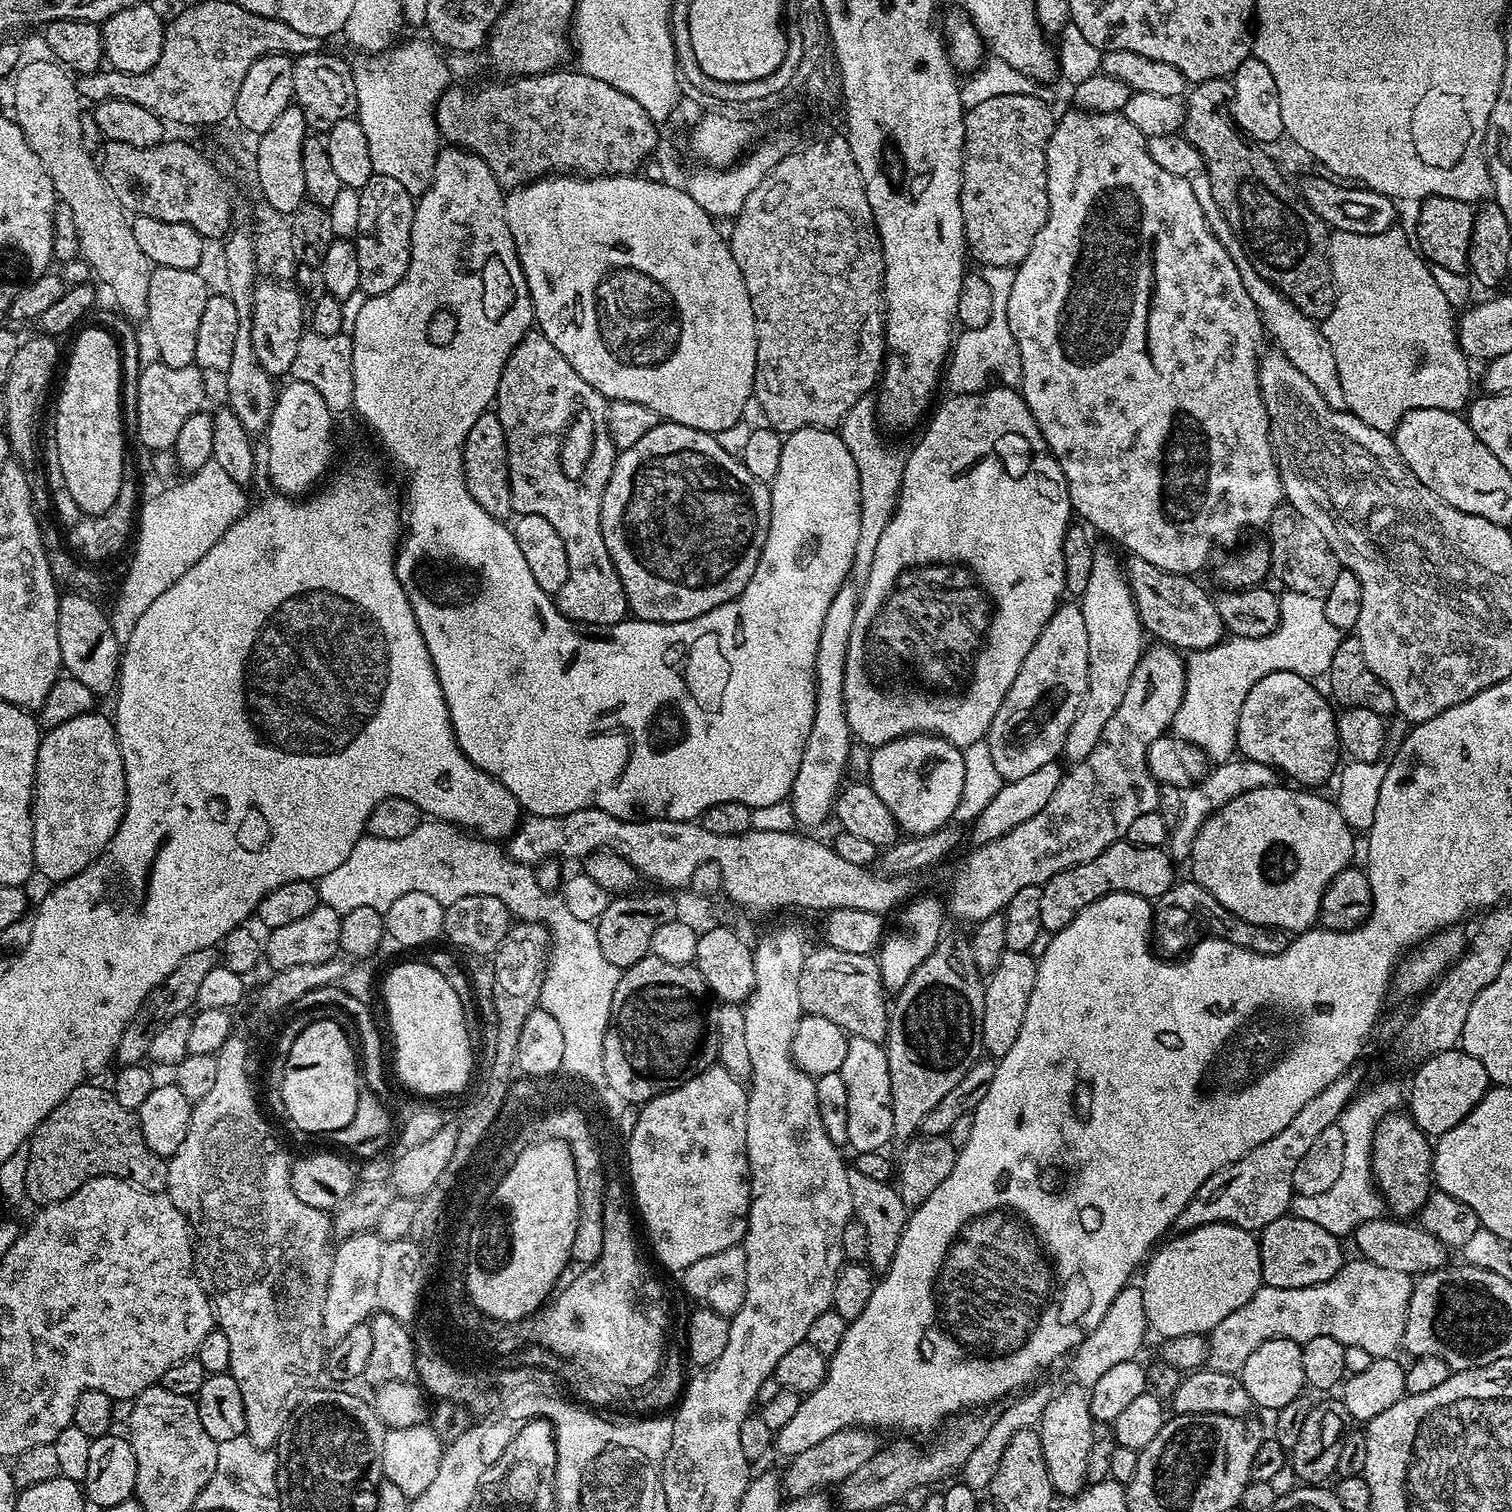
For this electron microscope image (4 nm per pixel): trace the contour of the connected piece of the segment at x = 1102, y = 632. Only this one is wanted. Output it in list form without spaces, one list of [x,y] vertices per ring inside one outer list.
[[[1097,551],[1094,570],[1090,570],[1090,582],[1078,603],[1082,618],[1086,618],[1086,642],[1090,642],[1090,658],[1086,694],[1082,698],[1082,706],[1078,706],[1078,714],[1074,714],[1074,722],[1070,722],[1062,753],[1069,765],[1082,762],[1086,754],[1098,746],[1102,730],[1106,730],[1106,722],[1110,722],[1114,710],[1118,710],[1122,703],[1126,686],[1130,686],[1130,674],[1134,674],[1134,666],[1138,666],[1146,647],[1146,633],[1138,618],[1128,577],[1114,553]]]

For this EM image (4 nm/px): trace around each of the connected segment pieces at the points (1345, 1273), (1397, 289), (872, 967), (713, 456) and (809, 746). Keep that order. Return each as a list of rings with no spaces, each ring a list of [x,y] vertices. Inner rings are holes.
[[[1363,1258],[1349,1259],[1326,1282],[1318,1286],[1302,1286],[1294,1290],[1275,1288],[1264,1284],[1234,1314],[1226,1314],[1218,1326],[1214,1326],[1207,1333],[1208,1341],[1208,1363],[1207,1367],[1223,1372],[1239,1373],[1241,1366],[1262,1346],[1262,1342],[1270,1342],[1274,1338],[1286,1338],[1295,1344],[1304,1345],[1310,1342],[1310,1338],[1325,1336],[1342,1342],[1345,1346],[1357,1344],[1366,1350],[1366,1354],[1372,1357],[1392,1356],[1395,1348],[1399,1349],[1404,1342],[1404,1331],[1406,1330],[1406,1310],[1410,1306],[1410,1294],[1412,1293],[1413,1277],[1402,1274],[1402,1270],[1390,1270],[1386,1266],[1374,1266],[1374,1262]]]
[[[1394,226],[1390,230],[1376,235],[1350,234],[1349,232],[1338,231],[1333,231],[1329,235],[1328,261],[1332,264],[1332,279],[1336,282],[1336,305],[1322,322],[1326,342],[1330,342],[1330,350],[1334,350],[1334,362],[1338,362],[1338,378],[1342,382],[1344,408],[1353,412],[1362,422],[1366,422],[1366,426],[1389,434],[1395,433],[1400,420],[1410,410],[1437,408],[1438,410],[1459,413],[1470,400],[1470,395],[1468,396],[1468,364],[1470,365],[1470,360],[1464,355],[1464,351],[1460,348],[1456,338],[1458,320],[1454,315],[1452,304],[1446,302],[1446,294],[1442,294],[1442,290],[1434,282],[1434,274],[1428,261],[1417,251],[1409,235],[1407,238],[1399,228]]]
[[[819,947],[805,955],[802,974],[798,974],[801,1013],[828,1018],[849,1037],[883,1041],[888,1034],[890,1000],[880,977],[879,963],[866,954],[846,954],[846,950]]]
[[[661,422],[650,430],[643,438],[638,438],[634,446],[623,449],[614,462],[614,470],[610,474],[610,482],[606,482],[606,490],[602,494],[602,538],[606,538],[606,550],[618,570],[618,578],[624,587],[631,615],[637,620],[649,620],[659,624],[686,622],[690,618],[698,618],[742,594],[746,590],[746,582],[754,574],[758,566],[758,558],[762,554],[762,546],[766,542],[766,534],[770,530],[770,510],[772,509],[772,490],[769,485],[758,482],[750,470],[734,456],[726,454],[722,446],[718,446],[715,435],[711,432],[694,430],[690,426]]]
[[[853,570],[838,590],[838,594],[834,594],[830,610],[826,610],[826,622],[822,626],[816,651],[816,713],[790,797],[792,819],[797,825],[822,823],[830,816],[834,801],[842,788],[840,779],[844,776],[844,770],[848,766],[848,754],[852,750],[852,744],[854,745],[854,737],[844,713],[845,664],[850,630],[854,626],[854,614],[858,610],[863,590],[861,573]]]

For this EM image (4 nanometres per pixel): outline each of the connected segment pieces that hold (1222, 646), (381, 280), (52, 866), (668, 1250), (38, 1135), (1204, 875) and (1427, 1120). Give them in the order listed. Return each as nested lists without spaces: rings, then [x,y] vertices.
[[[1285,591],[1283,595],[1279,597],[1280,624],[1268,636],[1232,636],[1187,657],[1184,697],[1171,731],[1200,748],[1209,761],[1223,762],[1237,751],[1238,714],[1242,714],[1242,702],[1246,702],[1246,694],[1250,694],[1254,682],[1275,672],[1323,677],[1334,658],[1334,650],[1338,650],[1342,633],[1339,628],[1330,626],[1323,599],[1291,591]]]
[[[373,174],[370,182],[366,182],[366,186],[360,188],[360,205],[358,206],[358,230],[354,237],[356,253],[358,254],[358,274],[360,275],[360,292],[365,297],[377,296],[378,294],[386,294],[386,290],[394,290],[394,286],[398,286],[398,282],[402,282],[402,278],[406,278],[406,270],[410,266],[410,230],[414,226],[414,210],[416,209],[416,200],[402,186],[397,179],[388,178],[385,174]]]
[[[93,710],[86,714],[78,714],[78,718],[70,718],[70,722],[62,722],[62,726],[47,729],[40,737],[40,749],[36,759],[36,787],[32,797],[32,841],[34,842],[34,858],[36,859],[35,871],[40,872],[48,882],[59,882],[74,878],[86,866],[93,864],[102,854],[102,850],[114,838],[118,826],[124,817],[124,811],[128,808],[128,791],[126,790],[126,774],[124,763],[120,753],[120,743],[116,737],[116,725],[111,719],[99,716],[99,711]]]
[[[713,1066],[707,1068],[702,1074],[690,1078],[690,1082],[669,1092],[664,1092],[660,1096],[655,1096],[653,1100],[649,1100],[637,1111],[640,1113],[635,1113],[634,1119],[637,1126],[634,1127],[632,1134],[626,1140],[628,1142],[628,1172],[632,1175],[630,1192],[634,1197],[639,1219],[642,1221],[643,1231],[644,1228],[648,1231],[648,1240],[652,1243],[657,1258],[676,1274],[683,1273],[686,1266],[700,1261],[701,1258],[707,1258],[710,1254],[718,1254],[718,1250],[737,1247],[748,1232],[748,1208],[752,1204],[752,1181],[748,1174],[748,1155],[746,1154],[747,1109],[748,1093],[745,1085],[741,1081],[735,1080],[730,1074],[730,1070]]]
[[[96,1082],[79,1084],[69,1096],[54,1110],[50,1110],[47,1118],[32,1132],[28,1141],[28,1165],[24,1175],[24,1194],[36,1206],[53,1204],[78,1190],[90,1178],[113,1176],[119,1180],[127,1180],[135,1184],[143,1192],[164,1192],[168,1187],[168,1160],[154,1154],[150,1146],[146,1146],[146,1138],[142,1138],[140,1117],[135,1111],[121,1106],[118,1098],[114,1098],[107,1087],[99,1088]]]
[[[1273,786],[1250,790],[1246,794],[1238,794],[1238,798],[1226,802],[1226,806],[1222,806],[1218,811],[1213,812],[1201,828],[1197,830],[1196,837],[1192,843],[1192,855],[1190,857],[1192,872],[1190,872],[1190,876],[1191,879],[1202,885],[1210,894],[1214,894],[1214,898],[1218,898],[1218,902],[1222,902],[1222,906],[1226,906],[1226,910],[1238,914],[1238,918],[1246,918],[1246,922],[1265,924],[1271,928],[1280,928],[1283,932],[1289,934],[1299,934],[1307,932],[1309,928],[1317,923],[1320,915],[1322,894],[1326,894],[1326,886],[1330,886],[1330,882],[1343,868],[1347,868],[1353,863],[1352,855],[1356,852],[1355,838],[1357,839],[1357,837],[1354,835],[1354,829],[1346,822],[1346,818],[1342,818],[1336,803],[1329,797],[1327,800],[1324,796],[1315,796],[1312,793],[1315,791],[1301,790],[1296,786],[1288,787],[1292,788]]]
[[[1462,1050],[1434,1054],[1417,1068],[1420,1069],[1412,1076],[1412,1093],[1408,1092],[1406,1096],[1406,1108],[1408,1106],[1407,1111],[1410,1113],[1413,1122],[1429,1138],[1439,1138],[1454,1126],[1458,1126],[1458,1122],[1465,1120],[1470,1114],[1470,1110],[1474,1110],[1474,1106],[1478,1106],[1478,1102],[1488,1093],[1490,1087],[1490,1081],[1482,1062],[1478,1062],[1478,1058],[1474,1058]]]

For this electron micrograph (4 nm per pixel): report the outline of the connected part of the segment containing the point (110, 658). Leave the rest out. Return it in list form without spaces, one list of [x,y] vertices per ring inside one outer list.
[[[71,590],[60,596],[56,623],[58,650],[63,671],[78,678],[78,682],[88,687],[97,698],[104,698],[108,691],[111,693],[117,687],[122,644],[116,639],[109,613],[105,609],[103,612],[92,598]]]

